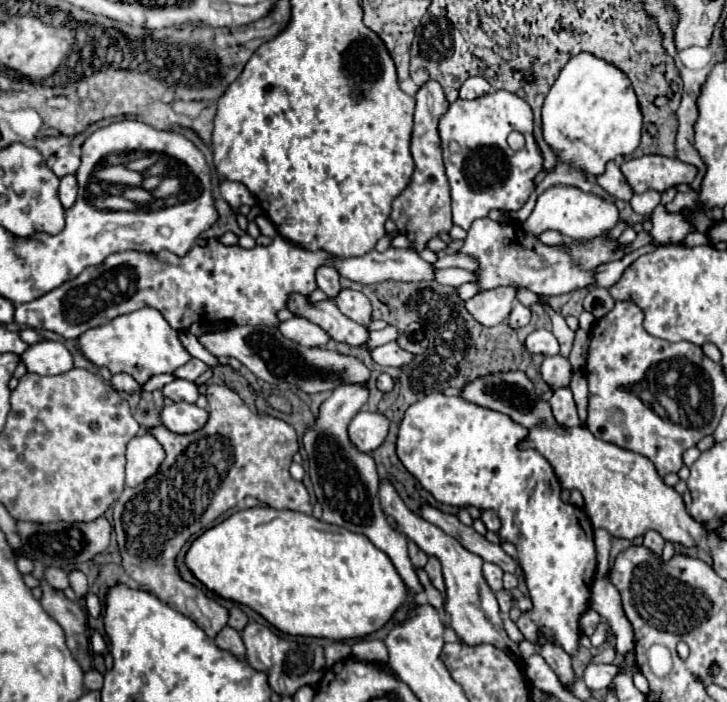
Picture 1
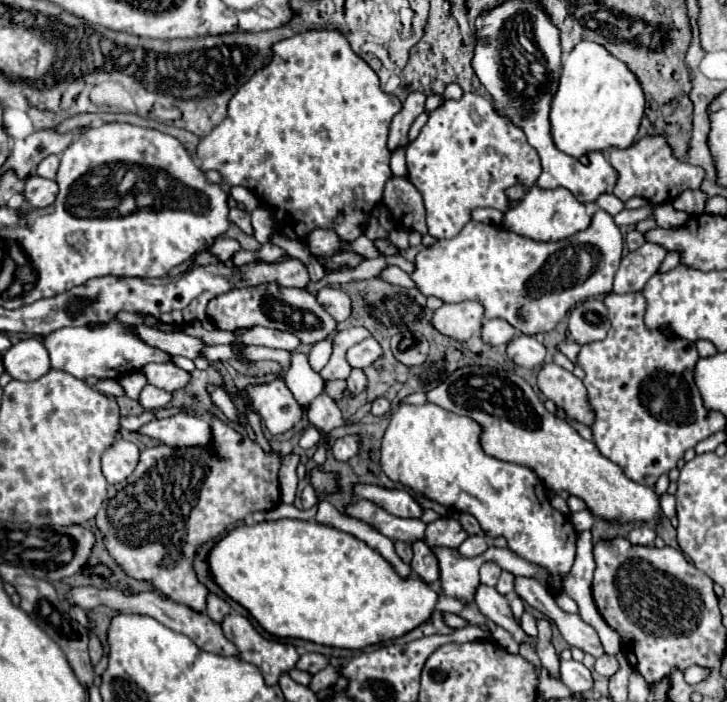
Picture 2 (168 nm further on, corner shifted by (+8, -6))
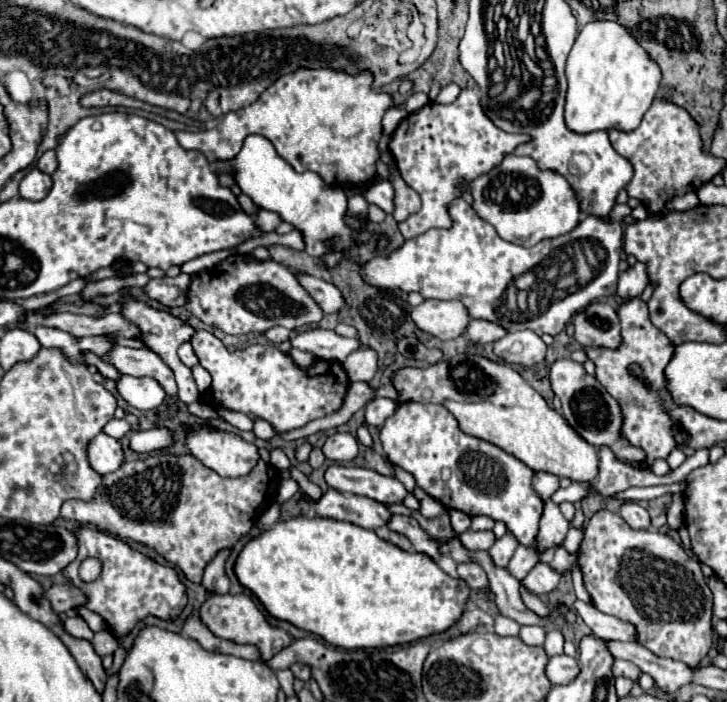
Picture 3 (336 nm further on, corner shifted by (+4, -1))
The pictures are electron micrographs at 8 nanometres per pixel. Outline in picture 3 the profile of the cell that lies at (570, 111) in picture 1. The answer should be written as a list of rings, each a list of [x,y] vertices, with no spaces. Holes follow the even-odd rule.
[[[595,20],[579,30],[567,58],[565,76],[569,82],[565,122],[579,134],[607,128],[635,130],[661,84],[659,64],[651,60],[629,28],[613,20]]]

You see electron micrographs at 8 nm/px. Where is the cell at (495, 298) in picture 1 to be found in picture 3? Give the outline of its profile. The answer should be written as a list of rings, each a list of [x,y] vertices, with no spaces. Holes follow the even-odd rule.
[[[425,300],[411,310],[411,320],[419,330],[449,340],[461,336],[471,318],[459,300]]]

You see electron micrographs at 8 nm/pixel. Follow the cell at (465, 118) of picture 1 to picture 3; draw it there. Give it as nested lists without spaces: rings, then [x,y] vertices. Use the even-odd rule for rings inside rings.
[[[461,90],[453,104],[429,102],[421,110],[409,114],[395,128],[389,150],[397,162],[401,178],[409,188],[421,196],[421,210],[411,214],[405,222],[399,222],[399,230],[405,238],[415,238],[429,228],[449,228],[447,204],[459,196],[459,180],[469,184],[475,176],[489,172],[505,154],[511,154],[515,146],[527,142],[525,134],[509,134],[491,124],[481,110],[475,90]]]

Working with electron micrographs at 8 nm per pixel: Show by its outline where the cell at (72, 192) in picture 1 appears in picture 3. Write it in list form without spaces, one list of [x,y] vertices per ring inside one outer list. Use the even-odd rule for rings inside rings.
[[[31,168],[19,184],[19,196],[25,200],[43,200],[51,190],[51,176]]]

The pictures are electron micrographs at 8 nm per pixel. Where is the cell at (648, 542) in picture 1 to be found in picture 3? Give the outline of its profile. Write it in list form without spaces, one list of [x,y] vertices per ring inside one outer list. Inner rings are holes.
[[[623,502],[621,504],[621,508],[619,508],[619,512],[617,512],[631,528],[643,528],[643,530],[647,530],[647,528],[651,528],[651,520],[649,520],[649,514],[647,514],[647,510],[643,508],[643,506],[639,506],[637,502]]]

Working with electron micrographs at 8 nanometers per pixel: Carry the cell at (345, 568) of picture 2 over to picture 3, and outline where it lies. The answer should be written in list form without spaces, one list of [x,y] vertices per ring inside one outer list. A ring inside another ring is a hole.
[[[321,516],[281,520],[275,528],[261,532],[241,550],[235,574],[239,582],[261,600],[271,616],[287,620],[301,630],[321,636],[327,644],[345,650],[387,648],[441,634],[461,620],[473,592],[465,580],[445,574],[427,554],[405,552],[379,538],[373,530]]]

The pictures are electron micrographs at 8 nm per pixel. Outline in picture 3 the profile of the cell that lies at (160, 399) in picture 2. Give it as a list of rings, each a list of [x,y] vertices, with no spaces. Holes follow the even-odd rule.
[[[119,376],[115,384],[117,384],[117,392],[121,394],[121,398],[137,410],[155,410],[167,398],[161,384],[151,378]]]

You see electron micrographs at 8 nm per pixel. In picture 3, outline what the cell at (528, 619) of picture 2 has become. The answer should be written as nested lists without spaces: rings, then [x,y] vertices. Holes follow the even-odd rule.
[[[521,626],[519,638],[521,638],[527,646],[543,646],[543,642],[545,642],[545,632],[543,632],[543,628]]]

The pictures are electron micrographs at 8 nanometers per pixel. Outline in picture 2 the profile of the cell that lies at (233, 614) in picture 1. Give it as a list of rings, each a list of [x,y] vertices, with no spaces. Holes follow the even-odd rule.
[[[209,595],[209,599],[207,599],[207,615],[215,623],[221,623],[229,613],[231,613],[231,607],[229,607],[229,603],[225,599],[219,599],[217,595]]]

